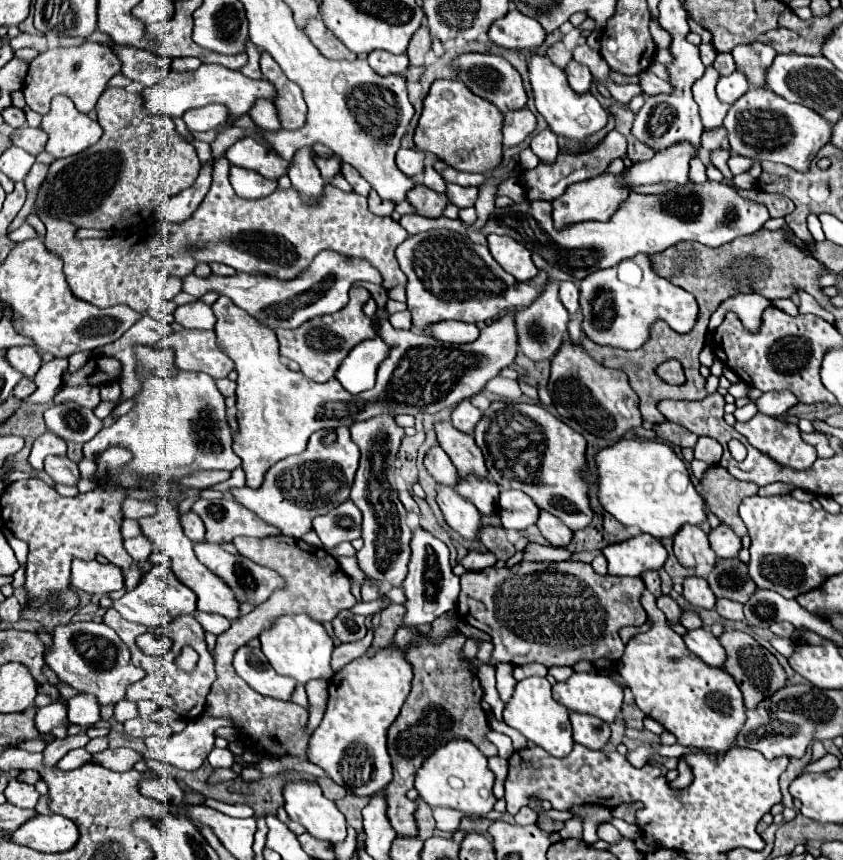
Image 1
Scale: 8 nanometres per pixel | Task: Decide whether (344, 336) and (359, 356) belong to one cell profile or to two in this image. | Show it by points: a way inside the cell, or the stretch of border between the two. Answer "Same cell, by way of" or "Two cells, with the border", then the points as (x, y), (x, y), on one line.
Two cells, with the border (334, 378), (338, 367), (341, 367), (346, 355), (349, 355), (350, 351), (358, 346), (358, 343), (377, 336)

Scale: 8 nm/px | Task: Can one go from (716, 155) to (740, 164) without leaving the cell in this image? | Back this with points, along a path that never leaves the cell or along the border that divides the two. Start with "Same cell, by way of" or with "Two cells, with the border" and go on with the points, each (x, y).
Two cells, with the border (732, 153), (730, 159), (728, 159), (728, 165), (730, 167), (730, 171), (732, 171), (734, 176)

